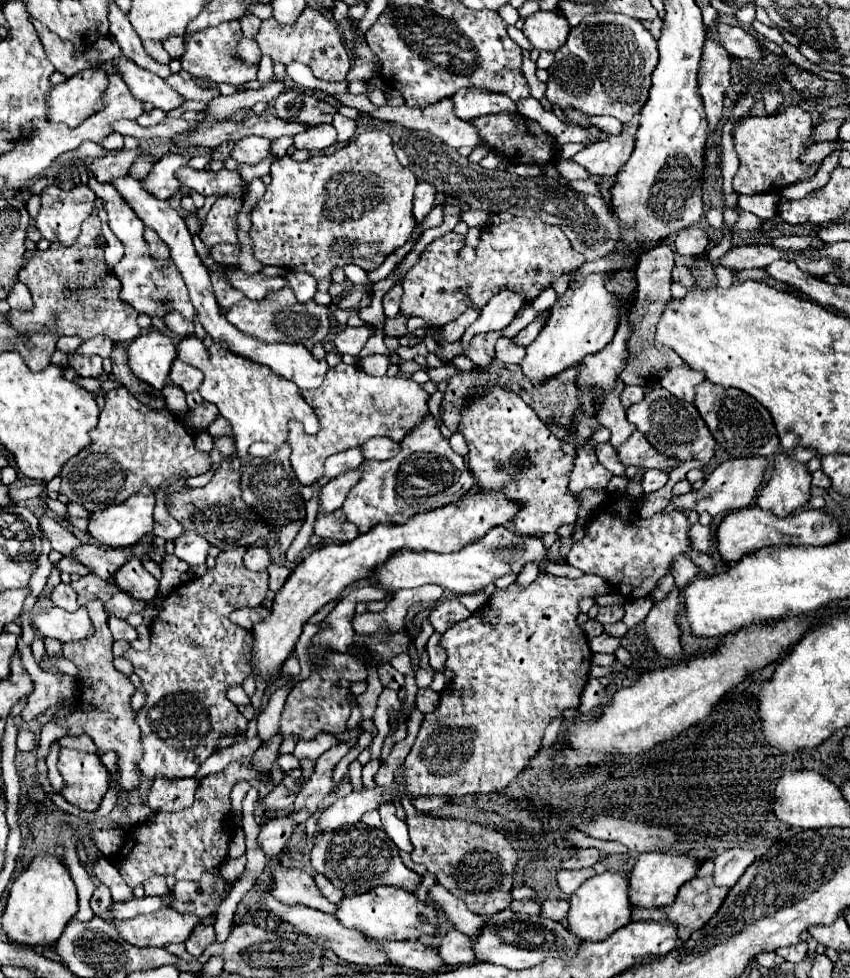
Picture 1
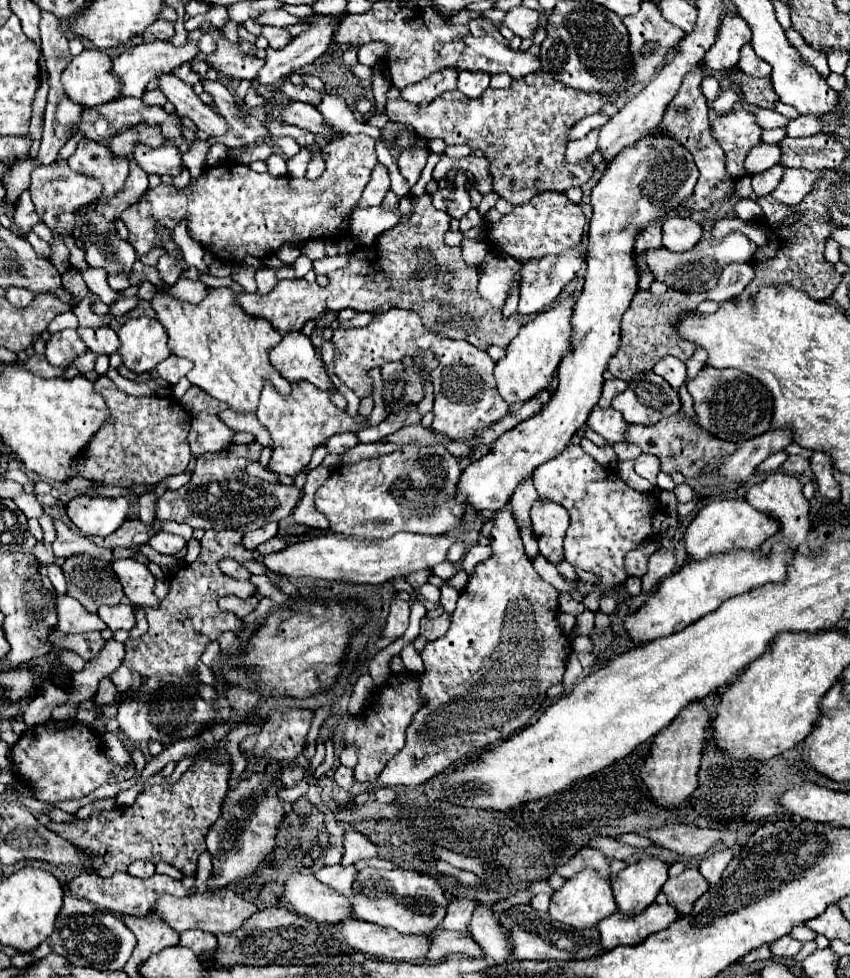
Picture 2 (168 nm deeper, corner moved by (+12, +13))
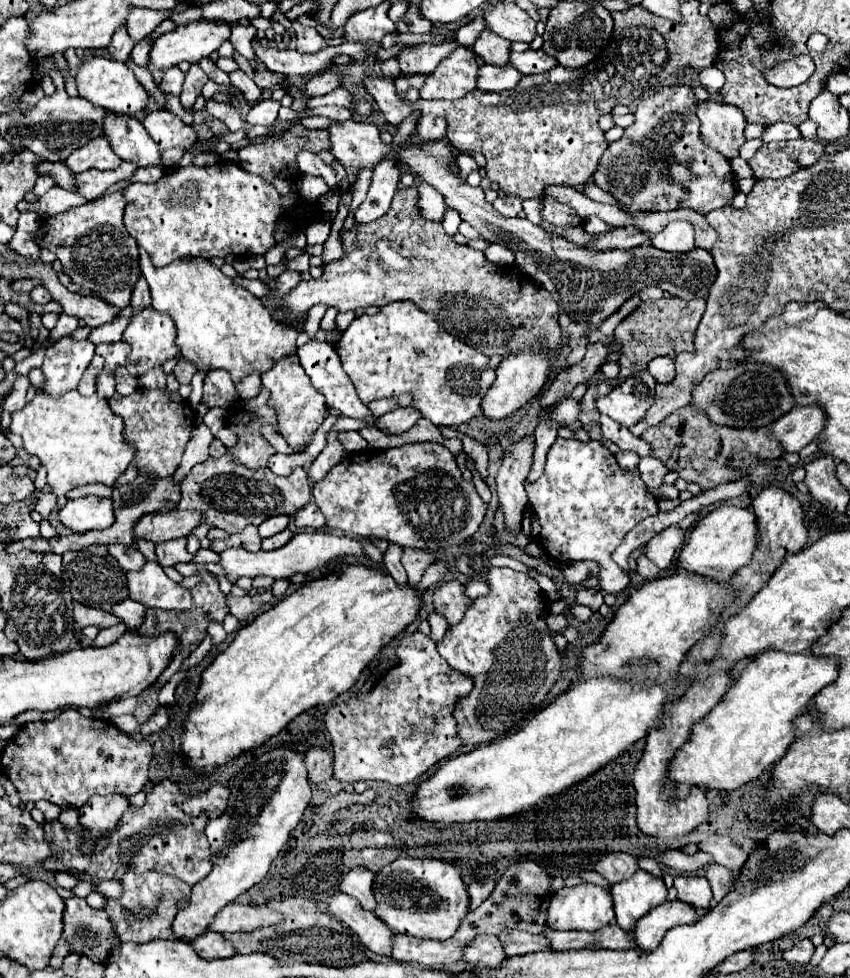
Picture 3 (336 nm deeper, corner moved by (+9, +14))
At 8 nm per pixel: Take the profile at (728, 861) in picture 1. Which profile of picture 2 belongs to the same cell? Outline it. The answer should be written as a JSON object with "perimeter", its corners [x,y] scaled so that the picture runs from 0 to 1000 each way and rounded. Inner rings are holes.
{"perimeter":[[[854,865],[842,867],[838,873],[826,877],[826,881],[821,883],[821,890],[835,904],[842,904],[859,879],[861,879],[861,869],[859,867],[854,867]]]}

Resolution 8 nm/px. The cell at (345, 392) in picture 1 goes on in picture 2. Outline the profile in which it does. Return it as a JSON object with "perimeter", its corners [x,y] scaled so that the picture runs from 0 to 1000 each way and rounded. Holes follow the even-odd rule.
{"perimeter":[[[346,391],[344,393],[344,403],[339,407],[329,405],[322,395],[313,393],[306,405],[306,415],[301,421],[306,434],[311,434],[320,446],[320,468],[315,479],[325,485],[339,485],[348,487],[358,476],[365,474],[367,464],[374,456],[379,456],[388,446],[402,444],[402,442],[421,442],[428,438],[428,431],[433,429],[431,425],[412,423],[407,419],[395,417],[388,411],[388,403],[381,399],[372,399],[365,391]]]}

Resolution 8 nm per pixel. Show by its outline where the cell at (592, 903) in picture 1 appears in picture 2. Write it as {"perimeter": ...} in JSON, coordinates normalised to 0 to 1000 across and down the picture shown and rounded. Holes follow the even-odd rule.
{"perimeter":[[[687,888],[685,892],[680,892],[671,900],[666,900],[664,906],[656,912],[652,912],[649,920],[647,920],[647,937],[652,941],[664,943],[666,947],[673,947],[680,951],[699,949],[708,939],[718,937],[725,930],[727,930],[727,926],[720,916],[718,900],[706,898],[706,894],[701,894],[696,888]]]}

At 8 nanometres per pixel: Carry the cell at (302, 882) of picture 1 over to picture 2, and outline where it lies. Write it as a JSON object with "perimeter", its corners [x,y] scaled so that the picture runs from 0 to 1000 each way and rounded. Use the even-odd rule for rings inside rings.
{"perimeter":[[[346,892],[339,896],[334,902],[334,918],[351,935],[374,943],[400,943],[414,937],[412,920],[374,902],[367,894]]]}

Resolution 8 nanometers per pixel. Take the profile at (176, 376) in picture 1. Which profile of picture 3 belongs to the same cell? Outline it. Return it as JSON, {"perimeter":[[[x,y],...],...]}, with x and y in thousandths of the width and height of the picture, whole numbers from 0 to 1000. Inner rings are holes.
{"perimeter":[[[213,367],[211,371],[208,371],[208,375],[206,375],[206,385],[208,385],[208,390],[213,392],[213,394],[222,394],[225,392],[225,385],[229,383],[229,371],[227,369],[220,369],[220,367]]]}

